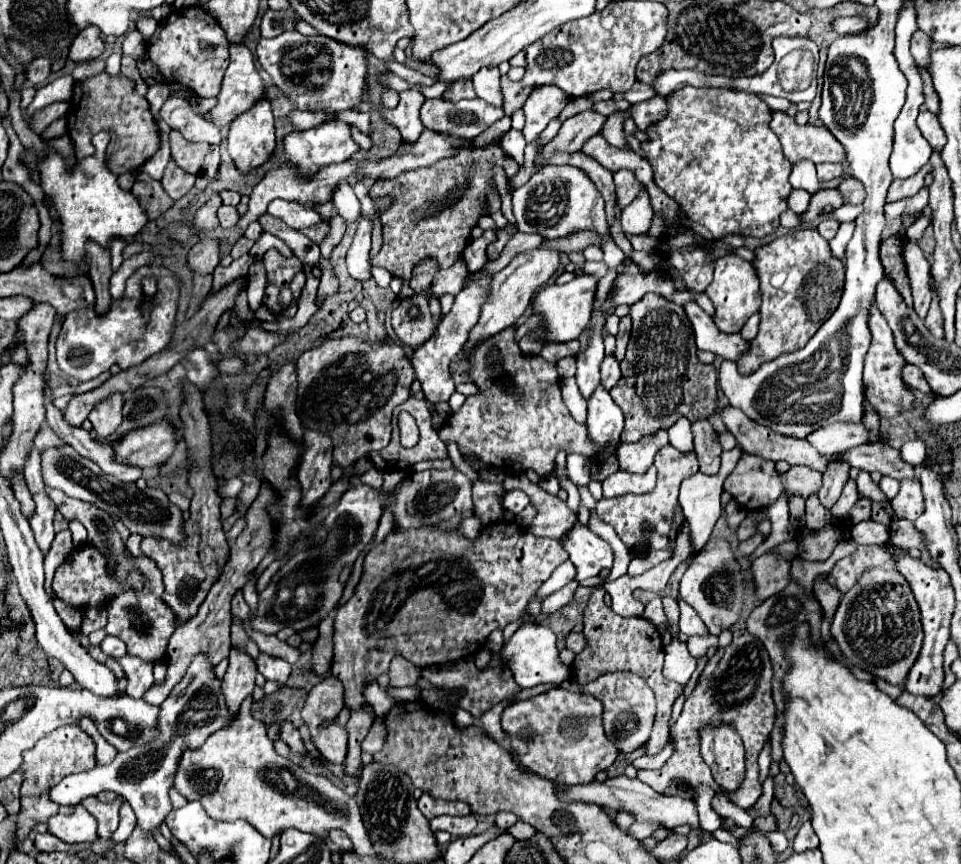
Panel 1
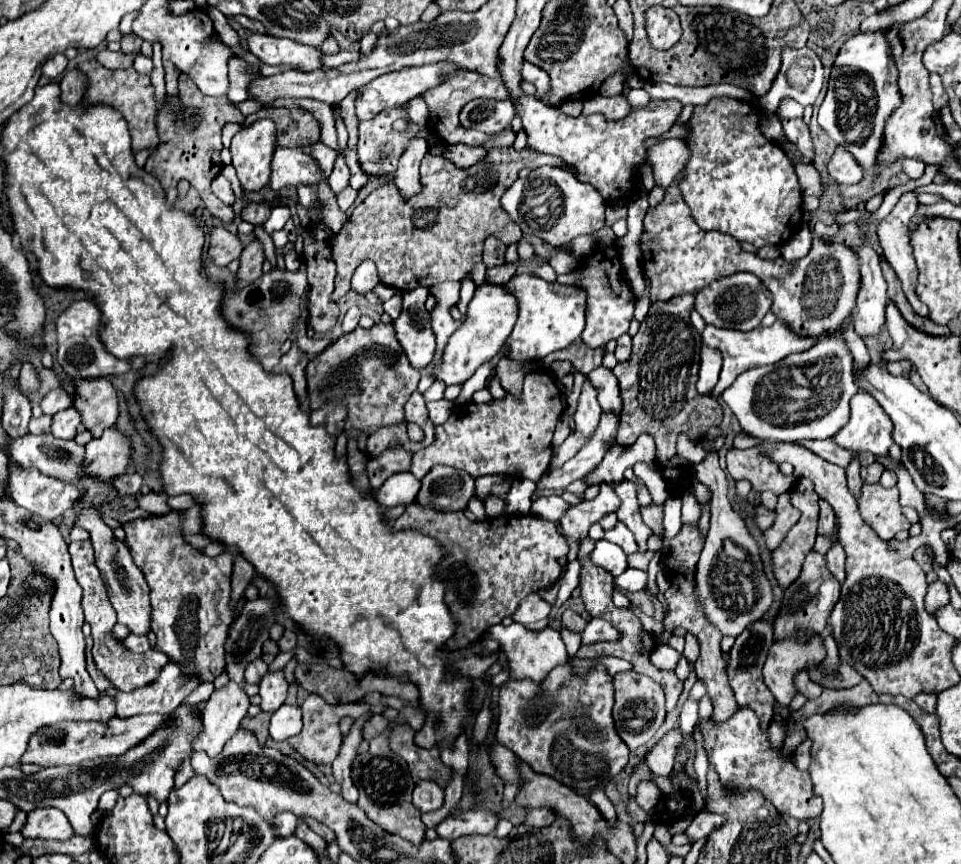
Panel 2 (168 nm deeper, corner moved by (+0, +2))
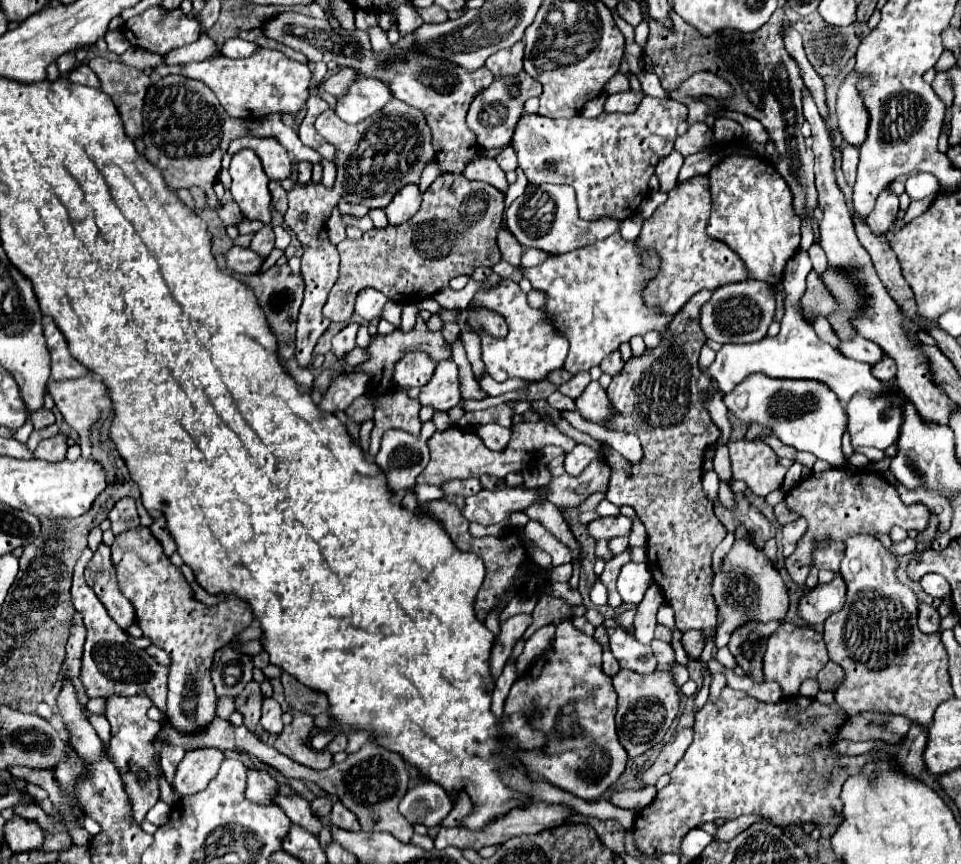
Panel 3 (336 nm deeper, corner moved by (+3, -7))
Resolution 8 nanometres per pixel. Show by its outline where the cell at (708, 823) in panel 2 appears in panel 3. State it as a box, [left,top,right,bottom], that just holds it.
[712,815,762,841]

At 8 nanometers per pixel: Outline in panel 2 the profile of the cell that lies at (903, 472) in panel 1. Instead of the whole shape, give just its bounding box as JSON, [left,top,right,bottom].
[795,440,853,468]

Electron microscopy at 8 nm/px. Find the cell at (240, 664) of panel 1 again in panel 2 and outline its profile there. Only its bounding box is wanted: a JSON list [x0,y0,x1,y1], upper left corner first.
[193,682,249,756]

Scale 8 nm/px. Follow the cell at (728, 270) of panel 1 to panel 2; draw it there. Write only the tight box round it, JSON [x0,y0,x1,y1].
[695,272,773,330]

